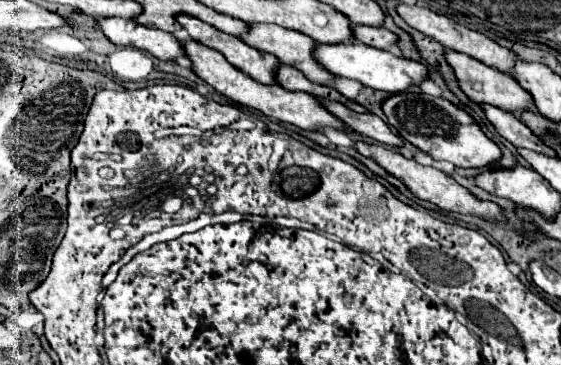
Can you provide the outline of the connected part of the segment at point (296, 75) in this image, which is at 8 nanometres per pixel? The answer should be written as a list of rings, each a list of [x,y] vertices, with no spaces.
[[[278,64],[278,84],[284,86],[286,90],[302,90],[312,96],[328,98],[328,100],[336,100],[336,102],[340,102],[340,98],[342,98],[338,90],[310,82],[300,70],[294,70],[292,66],[284,66],[284,64]]]

